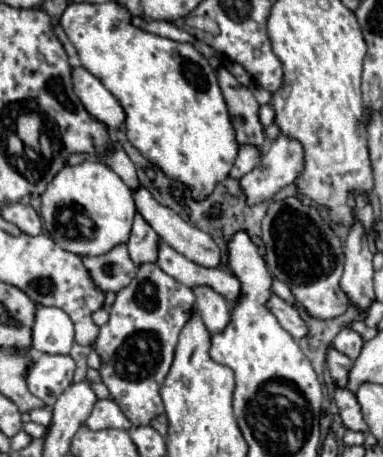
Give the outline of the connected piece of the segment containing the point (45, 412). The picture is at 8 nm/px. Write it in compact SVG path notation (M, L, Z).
M45 406L22 414L23 422L33 421L47 427L52 419L52 407Z

